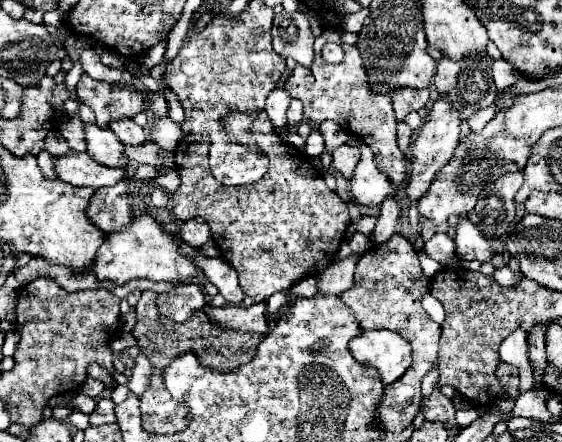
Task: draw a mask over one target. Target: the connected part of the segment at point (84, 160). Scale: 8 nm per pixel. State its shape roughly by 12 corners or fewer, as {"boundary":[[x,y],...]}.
{"boundary":[[86,152],[56,158],[54,172],[72,186],[114,186],[124,170]]}

